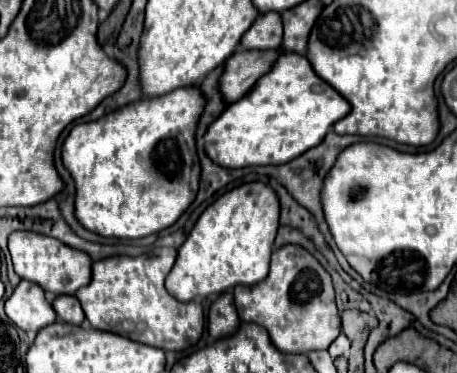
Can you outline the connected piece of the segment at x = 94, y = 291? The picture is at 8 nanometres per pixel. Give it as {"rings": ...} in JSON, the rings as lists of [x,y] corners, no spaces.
{"rings":[[[165,246],[165,248],[153,248],[151,252],[135,256],[135,258],[113,256],[113,258],[93,262],[91,282],[87,286],[83,286],[81,290],[77,290],[77,294],[75,294],[83,306],[87,320],[91,322],[91,326],[97,330],[107,330],[107,332],[127,336],[135,342],[149,344],[149,346],[155,346],[161,350],[185,350],[189,346],[195,346],[197,340],[201,338],[203,326],[205,326],[201,304],[199,302],[179,302],[163,286],[165,276],[169,274],[171,266],[175,264],[175,258],[177,258],[177,250],[171,246]]]}

